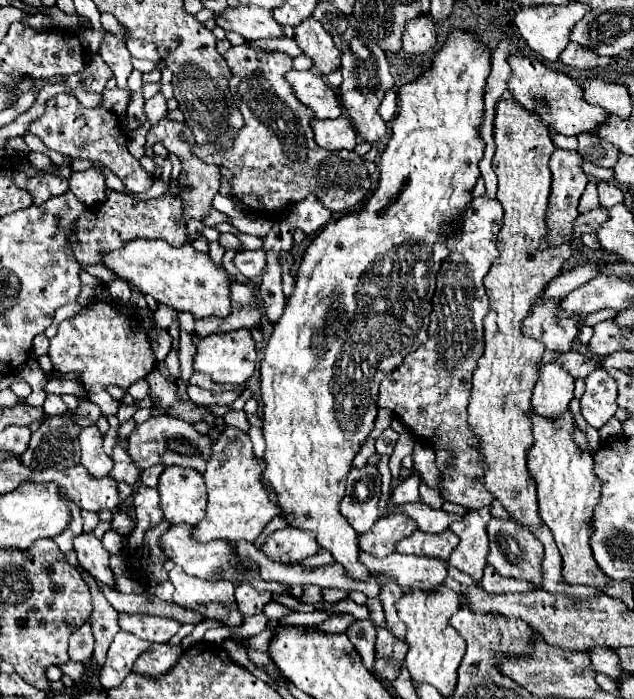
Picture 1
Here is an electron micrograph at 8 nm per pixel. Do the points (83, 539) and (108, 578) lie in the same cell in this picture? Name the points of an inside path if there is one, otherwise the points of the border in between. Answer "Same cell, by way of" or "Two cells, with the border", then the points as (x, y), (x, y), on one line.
Same cell, by way of (99, 568)

